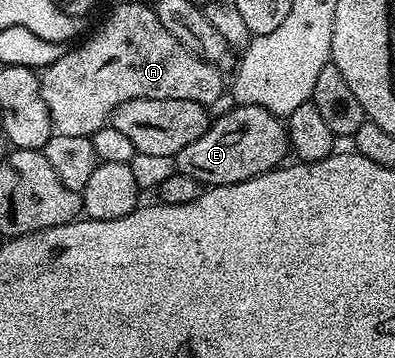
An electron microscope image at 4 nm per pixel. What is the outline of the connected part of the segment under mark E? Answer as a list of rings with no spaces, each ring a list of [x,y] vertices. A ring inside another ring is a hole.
[[[237,105],[232,108],[218,121],[216,118],[209,124],[207,131],[203,131],[195,143],[187,143],[187,147],[177,153],[176,172],[199,179],[205,187],[230,185],[243,183],[278,168],[290,156],[289,130],[282,118],[258,105]]]

